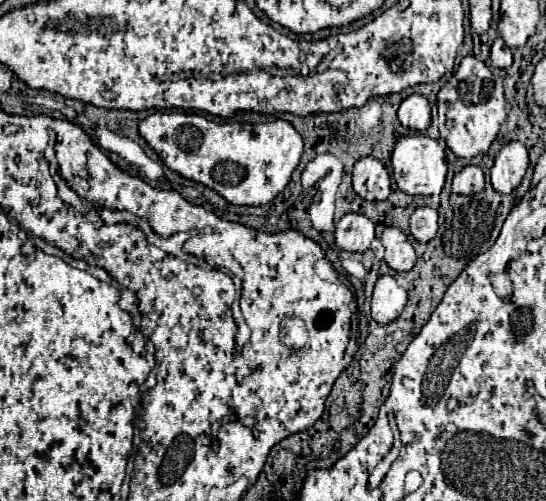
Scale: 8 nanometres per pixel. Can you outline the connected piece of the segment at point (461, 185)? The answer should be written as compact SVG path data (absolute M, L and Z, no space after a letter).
M475 165L465 167L461 173L457 173L453 177L453 193L459 193L459 195L479 193L479 191L483 191L483 185L485 185L483 171Z

